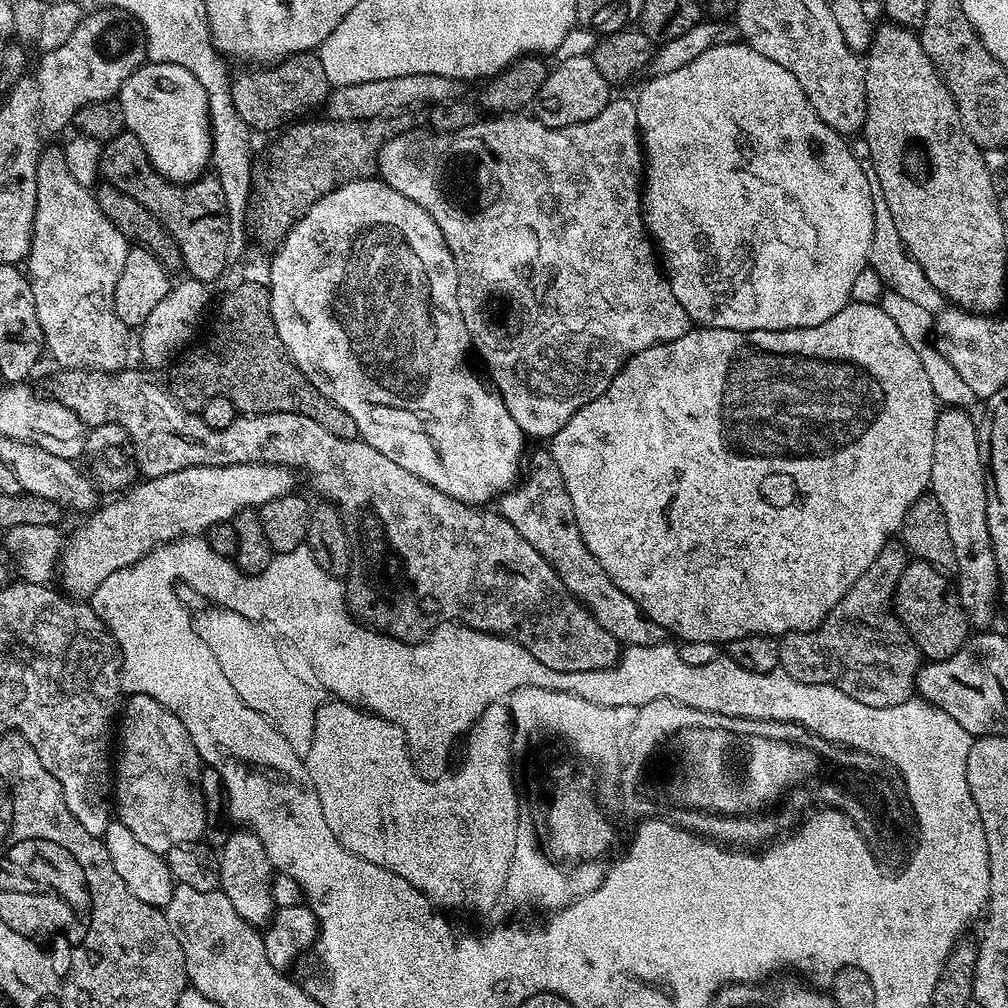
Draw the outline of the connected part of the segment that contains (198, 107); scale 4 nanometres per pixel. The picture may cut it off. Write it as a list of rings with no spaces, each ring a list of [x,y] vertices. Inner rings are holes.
[[[144,62],[125,79],[118,93],[124,126],[141,143],[147,163],[167,181],[191,182],[205,175],[212,158],[208,95],[186,66]]]

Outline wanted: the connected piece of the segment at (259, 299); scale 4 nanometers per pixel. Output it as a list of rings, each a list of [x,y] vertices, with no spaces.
[[[245,282],[240,286],[230,289],[221,298],[216,317],[213,315],[210,320],[212,336],[208,336],[204,344],[189,347],[171,365],[170,378],[184,380],[184,384],[220,388],[220,396],[230,400],[236,410],[246,416],[275,412],[301,412],[307,416],[324,414],[320,412],[330,408],[329,401],[297,368],[272,325],[267,287]]]

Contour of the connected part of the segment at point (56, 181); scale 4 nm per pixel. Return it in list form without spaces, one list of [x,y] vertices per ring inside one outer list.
[[[45,151],[41,155],[36,181],[32,250],[26,257],[26,275],[32,285],[38,326],[42,326],[47,355],[52,355],[64,370],[87,368],[93,372],[118,372],[129,363],[130,332],[115,312],[115,284],[126,265],[130,240],[103,212],[95,195],[77,182],[68,169],[63,151]]]

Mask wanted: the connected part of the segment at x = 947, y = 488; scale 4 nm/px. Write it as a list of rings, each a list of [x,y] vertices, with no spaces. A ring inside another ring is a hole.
[[[946,407],[939,413],[937,436],[942,438],[945,447],[958,446],[961,456],[961,467],[952,469],[949,476],[941,476],[935,486],[931,488],[931,495],[939,503],[944,500],[944,505],[940,508],[948,508],[952,512],[952,533],[949,534],[951,551],[959,554],[961,550],[970,550],[976,546],[992,546],[990,534],[986,534],[988,529],[988,515],[985,506],[988,504],[986,484],[982,480],[982,464],[972,464],[972,462],[982,462],[981,459],[972,459],[977,452],[972,449],[972,444],[978,440],[977,425],[972,425],[972,420],[960,408]]]

